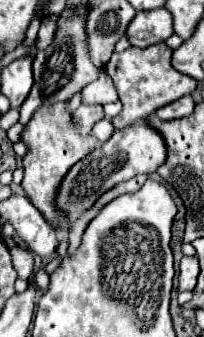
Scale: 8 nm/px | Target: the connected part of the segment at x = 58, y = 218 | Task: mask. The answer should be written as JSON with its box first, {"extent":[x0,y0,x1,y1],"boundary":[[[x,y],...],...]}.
{"extent":[21,103,99,231],"boundary":[[[61,103],[61,107],[53,107],[53,111],[49,111],[49,107],[41,107],[41,111],[37,111],[37,115],[33,115],[33,119],[25,125],[23,143],[29,147],[29,151],[23,157],[25,177],[21,181],[21,187],[27,193],[29,201],[41,211],[41,215],[53,227],[67,231],[71,227],[69,215],[65,211],[59,211],[57,207],[57,193],[59,193],[61,181],[65,179],[67,171],[85,155],[89,155],[99,143],[93,135],[81,137],[77,135],[77,131],[73,131],[73,125],[69,123],[71,115],[65,111],[65,107],[67,103]]]}

